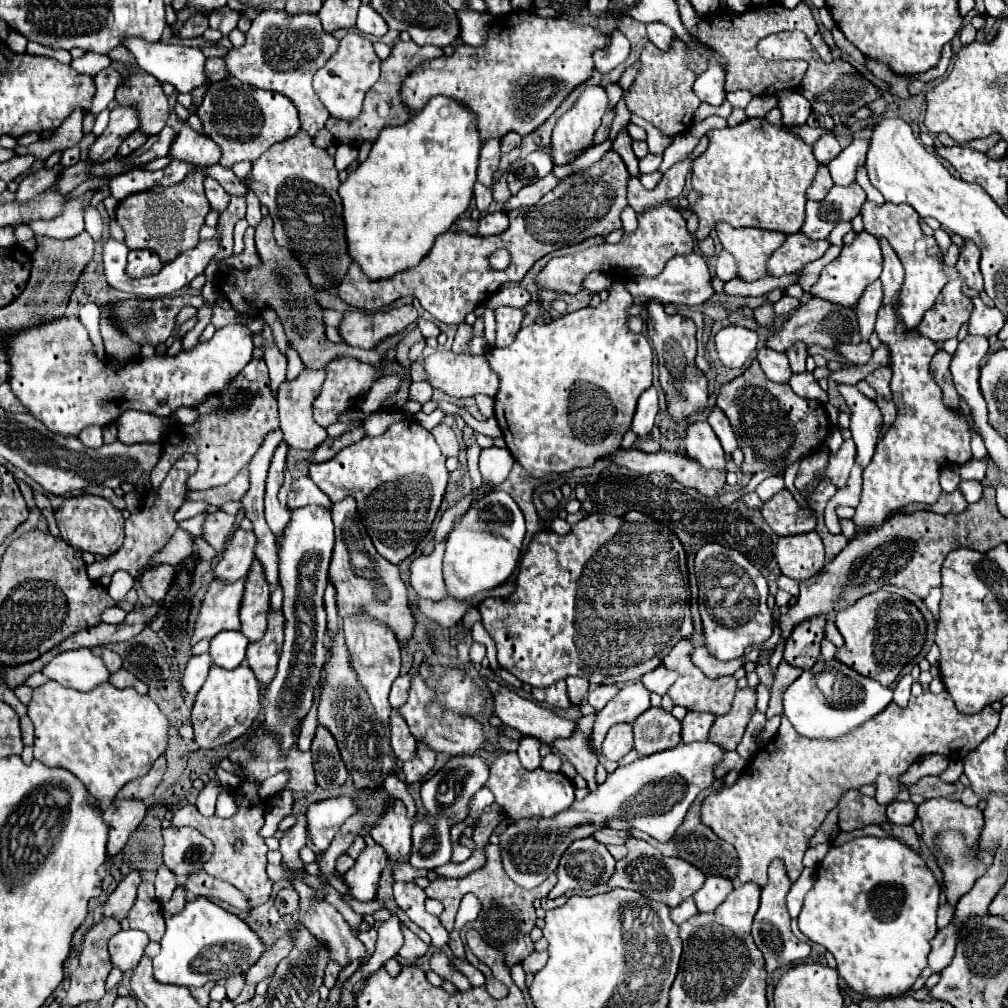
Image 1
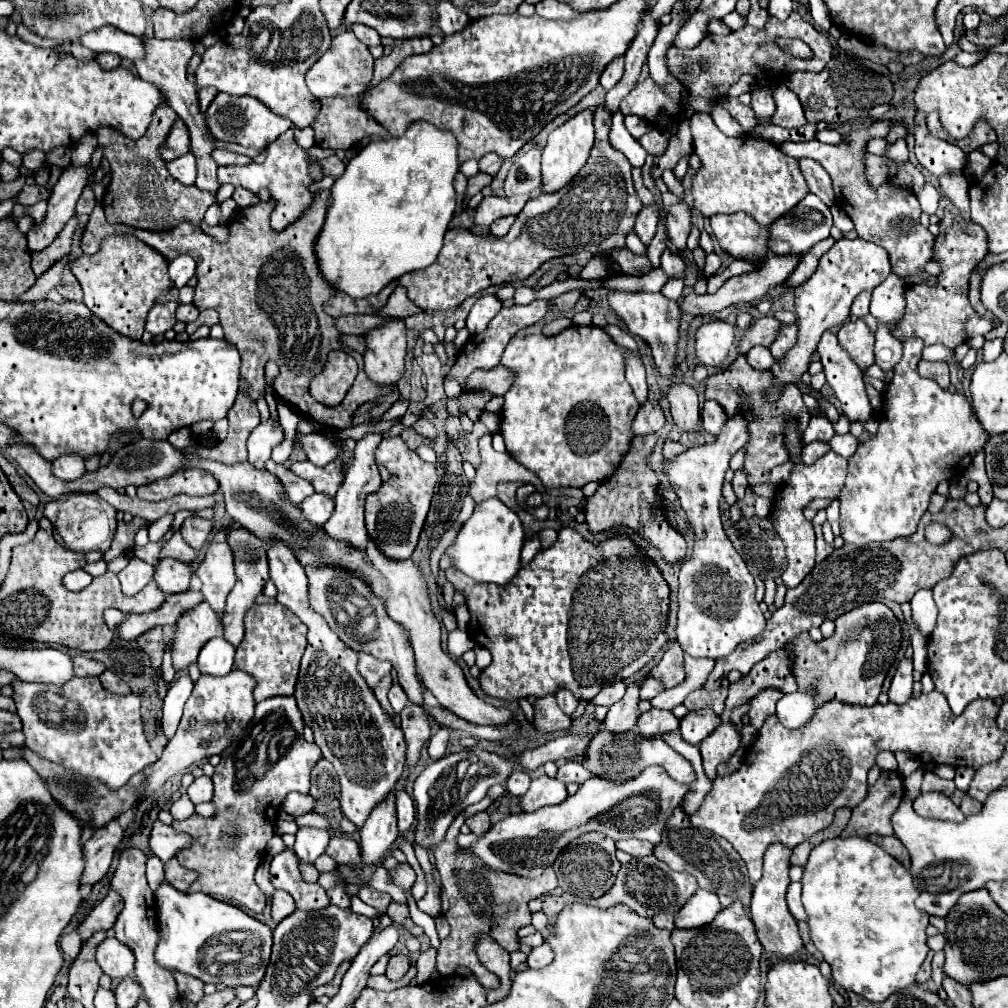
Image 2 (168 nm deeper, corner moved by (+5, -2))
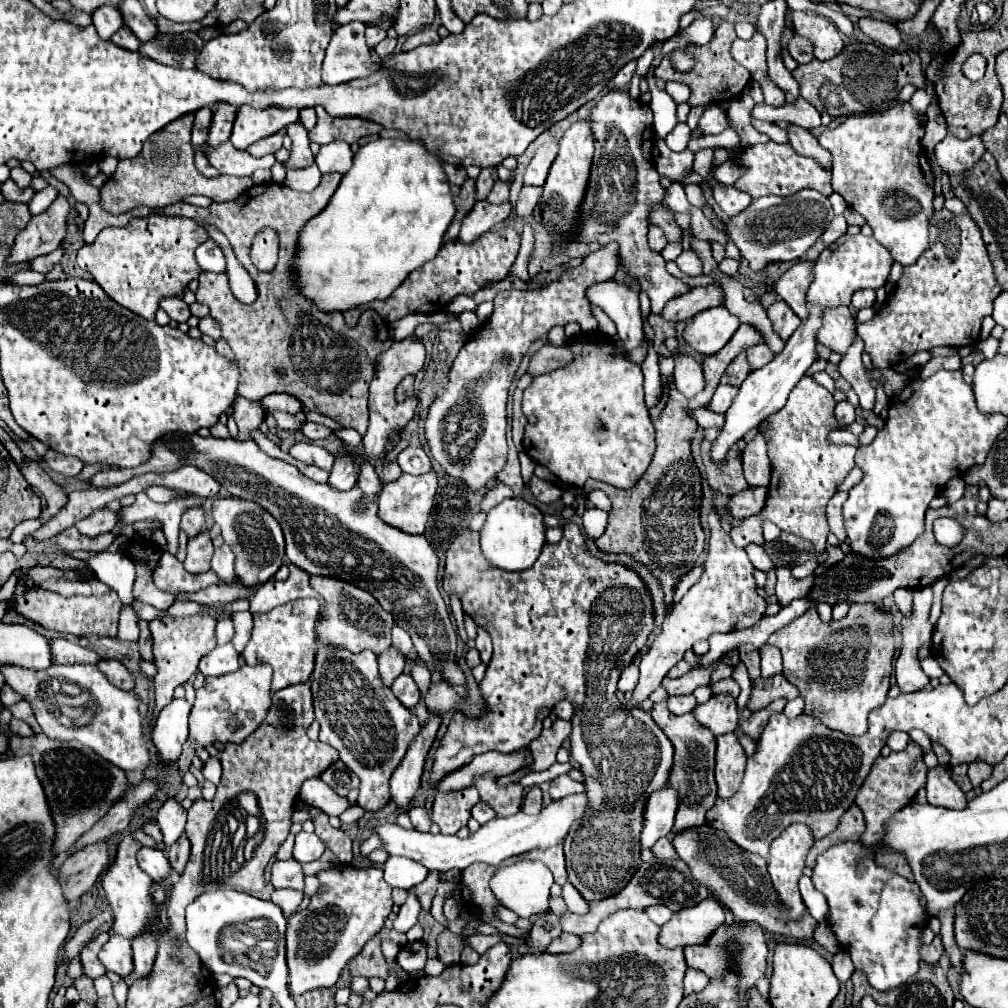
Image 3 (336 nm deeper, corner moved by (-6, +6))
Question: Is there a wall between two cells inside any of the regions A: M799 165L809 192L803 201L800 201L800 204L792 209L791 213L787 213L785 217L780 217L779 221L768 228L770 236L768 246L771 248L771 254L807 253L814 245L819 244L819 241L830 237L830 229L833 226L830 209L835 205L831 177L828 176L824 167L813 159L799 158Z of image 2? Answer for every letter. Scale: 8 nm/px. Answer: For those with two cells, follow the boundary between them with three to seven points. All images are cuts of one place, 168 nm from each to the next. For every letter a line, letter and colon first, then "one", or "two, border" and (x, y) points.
A: two, border (808, 192), (815, 194), (830, 207)

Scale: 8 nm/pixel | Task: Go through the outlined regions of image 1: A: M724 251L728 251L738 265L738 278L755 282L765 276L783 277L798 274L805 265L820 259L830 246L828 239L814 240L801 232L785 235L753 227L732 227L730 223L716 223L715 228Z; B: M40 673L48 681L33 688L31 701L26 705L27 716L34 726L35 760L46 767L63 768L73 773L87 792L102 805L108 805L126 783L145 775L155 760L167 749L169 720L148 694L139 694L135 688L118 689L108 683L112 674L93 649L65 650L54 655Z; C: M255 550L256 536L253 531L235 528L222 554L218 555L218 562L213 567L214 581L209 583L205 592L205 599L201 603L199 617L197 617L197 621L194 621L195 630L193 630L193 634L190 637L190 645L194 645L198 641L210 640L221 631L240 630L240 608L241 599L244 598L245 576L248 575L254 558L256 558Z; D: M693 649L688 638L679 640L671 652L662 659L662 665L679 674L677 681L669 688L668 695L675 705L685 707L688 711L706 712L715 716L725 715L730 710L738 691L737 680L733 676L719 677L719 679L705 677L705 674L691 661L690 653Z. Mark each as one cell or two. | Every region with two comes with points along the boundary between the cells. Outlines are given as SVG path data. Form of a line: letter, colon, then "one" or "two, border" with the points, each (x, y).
A: two, border (787, 235), (783, 242), (768, 257), (765, 265), (766, 275)
B: two, border (48, 680), (54, 680), (64, 686), (77, 690), (91, 690), (97, 684), (107, 682)
C: two, border (244, 578), (239, 578), (230, 583), (214, 580)
D: one

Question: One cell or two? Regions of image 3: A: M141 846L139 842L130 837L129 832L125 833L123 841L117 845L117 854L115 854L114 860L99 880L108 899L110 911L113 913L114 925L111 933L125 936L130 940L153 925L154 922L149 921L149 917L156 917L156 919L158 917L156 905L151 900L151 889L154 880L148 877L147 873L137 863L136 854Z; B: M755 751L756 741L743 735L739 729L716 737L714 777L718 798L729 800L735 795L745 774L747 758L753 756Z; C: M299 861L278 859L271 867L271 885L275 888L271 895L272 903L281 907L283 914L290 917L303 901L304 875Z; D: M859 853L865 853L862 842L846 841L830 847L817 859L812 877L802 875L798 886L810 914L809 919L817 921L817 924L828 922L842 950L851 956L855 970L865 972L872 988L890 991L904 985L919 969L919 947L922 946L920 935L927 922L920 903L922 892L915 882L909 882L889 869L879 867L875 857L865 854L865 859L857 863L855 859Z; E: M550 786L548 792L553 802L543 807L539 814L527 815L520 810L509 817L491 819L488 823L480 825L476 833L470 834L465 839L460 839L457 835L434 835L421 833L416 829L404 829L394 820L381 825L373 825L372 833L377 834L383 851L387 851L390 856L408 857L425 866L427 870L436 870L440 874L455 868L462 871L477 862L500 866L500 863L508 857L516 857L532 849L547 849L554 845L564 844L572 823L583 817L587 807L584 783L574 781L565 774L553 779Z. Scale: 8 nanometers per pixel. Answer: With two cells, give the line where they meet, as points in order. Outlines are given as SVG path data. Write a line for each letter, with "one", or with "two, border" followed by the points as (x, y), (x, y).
A: one
B: two, border (734, 732), (738, 743), (747, 757)
C: two, border (275, 889), (285, 887), (303, 891)
D: two, border (810, 877), (814, 886), (826, 900), (828, 921)
E: two, border (585, 794), (573, 793), (553, 800)

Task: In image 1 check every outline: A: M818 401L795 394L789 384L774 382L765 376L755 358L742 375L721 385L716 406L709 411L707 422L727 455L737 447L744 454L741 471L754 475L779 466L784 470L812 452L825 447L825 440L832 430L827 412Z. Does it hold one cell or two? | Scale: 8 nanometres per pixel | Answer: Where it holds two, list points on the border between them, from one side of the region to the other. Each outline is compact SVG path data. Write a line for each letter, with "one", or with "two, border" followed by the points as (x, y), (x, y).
A: two, border (715, 406), (729, 421), (736, 436), (738, 446)

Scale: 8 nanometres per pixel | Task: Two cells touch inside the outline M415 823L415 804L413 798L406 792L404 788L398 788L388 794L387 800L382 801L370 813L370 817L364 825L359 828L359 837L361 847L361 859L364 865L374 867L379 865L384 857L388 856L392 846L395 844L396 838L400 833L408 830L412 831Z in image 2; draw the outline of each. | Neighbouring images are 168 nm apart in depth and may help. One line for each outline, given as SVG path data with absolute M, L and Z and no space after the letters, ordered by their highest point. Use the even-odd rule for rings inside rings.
M404 788L395 789L394 804L396 807L397 826L400 833L412 831L415 823L415 804L413 798Z
M395 790L391 791L387 800L376 805L366 823L359 828L361 859L368 867L379 865L399 837L394 794Z

